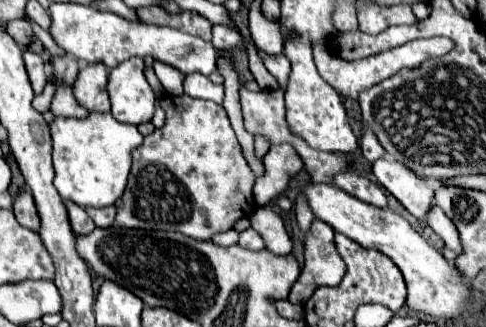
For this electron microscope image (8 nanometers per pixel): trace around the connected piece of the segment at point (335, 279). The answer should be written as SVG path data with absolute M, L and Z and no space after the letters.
M319 219L311 223L305 235L303 271L289 293L291 303L303 305L317 287L335 287L343 279L345 263L335 249L333 235L335 231L327 223Z

